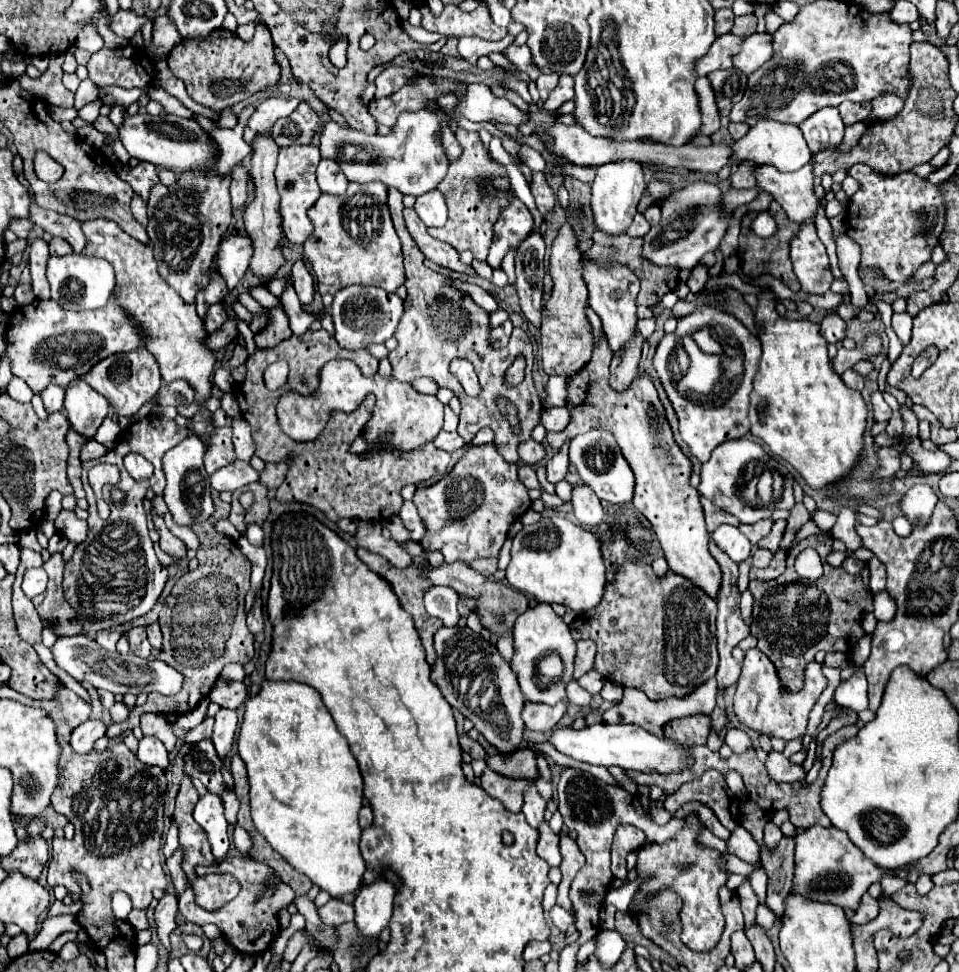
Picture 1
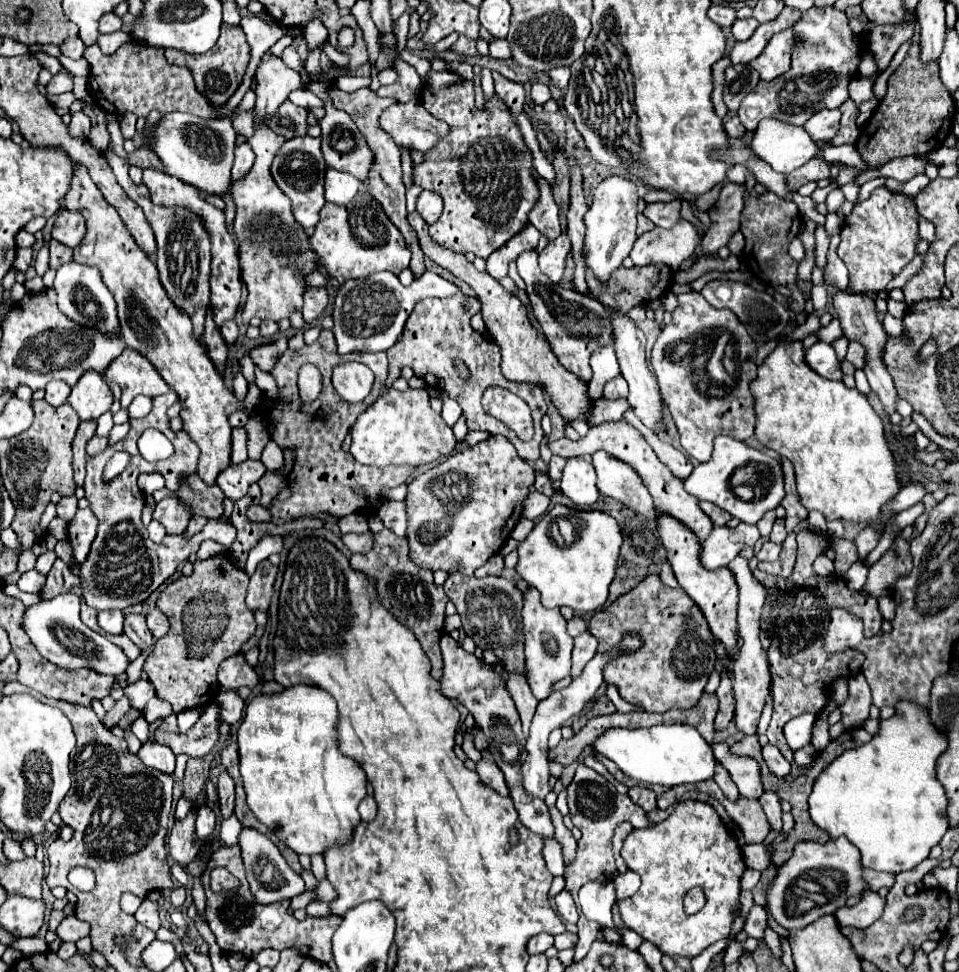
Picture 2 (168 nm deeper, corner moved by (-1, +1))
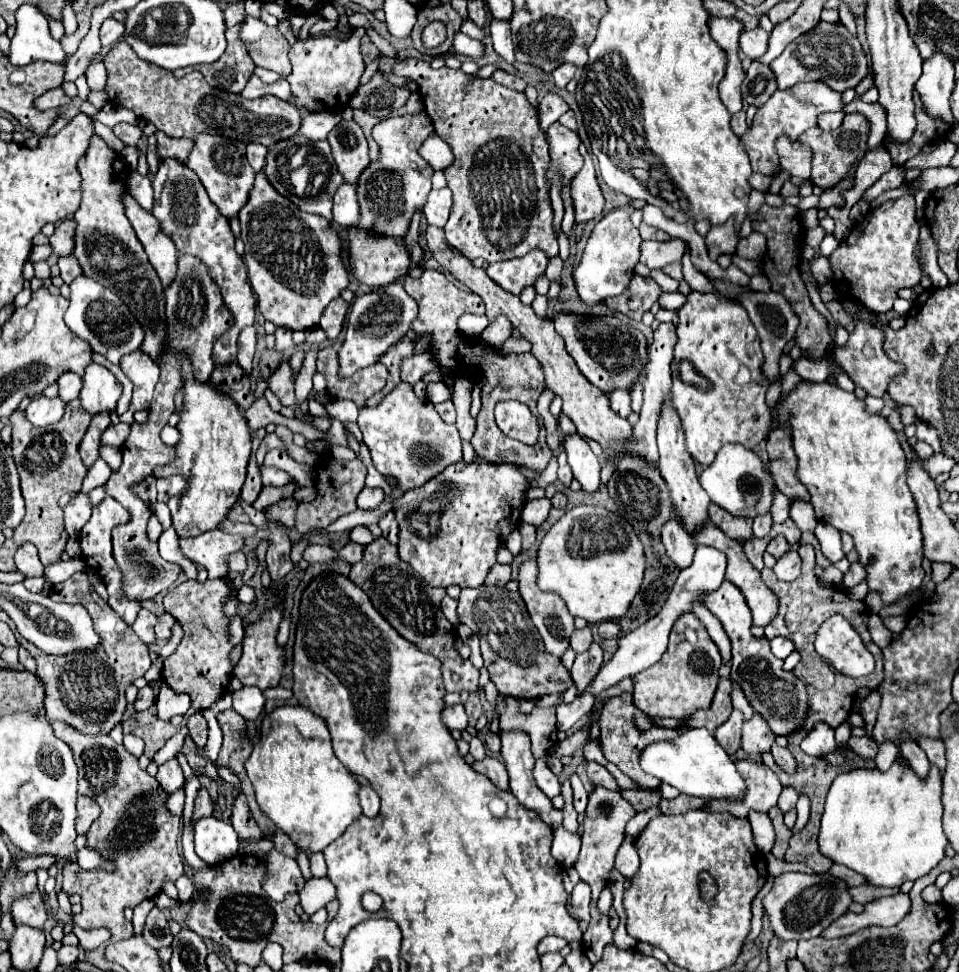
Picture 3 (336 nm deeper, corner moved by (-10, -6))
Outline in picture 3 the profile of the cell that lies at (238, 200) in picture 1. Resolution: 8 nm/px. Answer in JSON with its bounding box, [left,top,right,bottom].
[247,144,267,172]

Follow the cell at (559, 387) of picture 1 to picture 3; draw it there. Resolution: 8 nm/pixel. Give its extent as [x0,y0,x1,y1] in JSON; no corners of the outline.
[553,312,647,392]

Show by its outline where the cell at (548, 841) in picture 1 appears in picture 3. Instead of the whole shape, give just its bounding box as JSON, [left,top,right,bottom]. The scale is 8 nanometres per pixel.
[499,732,563,830]

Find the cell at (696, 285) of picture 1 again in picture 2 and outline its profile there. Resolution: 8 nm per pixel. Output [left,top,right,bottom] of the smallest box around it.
[702,181,744,253]

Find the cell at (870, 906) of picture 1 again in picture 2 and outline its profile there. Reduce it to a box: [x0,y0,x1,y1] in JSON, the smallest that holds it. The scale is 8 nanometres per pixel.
[834,889,886,927]

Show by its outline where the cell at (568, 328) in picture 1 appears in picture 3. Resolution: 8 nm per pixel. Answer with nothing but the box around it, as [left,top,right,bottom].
[571,146,603,224]

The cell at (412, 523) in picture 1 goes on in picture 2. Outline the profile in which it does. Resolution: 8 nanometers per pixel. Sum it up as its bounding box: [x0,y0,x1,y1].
[376,501,406,537]

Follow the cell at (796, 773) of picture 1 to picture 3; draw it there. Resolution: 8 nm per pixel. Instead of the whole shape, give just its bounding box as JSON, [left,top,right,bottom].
[771,744,797,774]

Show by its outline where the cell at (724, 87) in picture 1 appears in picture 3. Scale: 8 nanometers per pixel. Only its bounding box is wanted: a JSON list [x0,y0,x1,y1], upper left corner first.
[741,62,777,106]

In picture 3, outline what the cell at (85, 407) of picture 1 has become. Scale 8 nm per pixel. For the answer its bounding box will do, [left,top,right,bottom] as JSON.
[79,362,121,414]

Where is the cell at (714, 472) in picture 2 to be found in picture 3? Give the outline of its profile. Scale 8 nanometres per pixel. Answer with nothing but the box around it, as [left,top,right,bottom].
[699,444,777,518]

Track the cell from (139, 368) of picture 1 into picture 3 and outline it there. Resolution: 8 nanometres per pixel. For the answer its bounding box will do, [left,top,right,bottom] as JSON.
[121,350,159,412]

